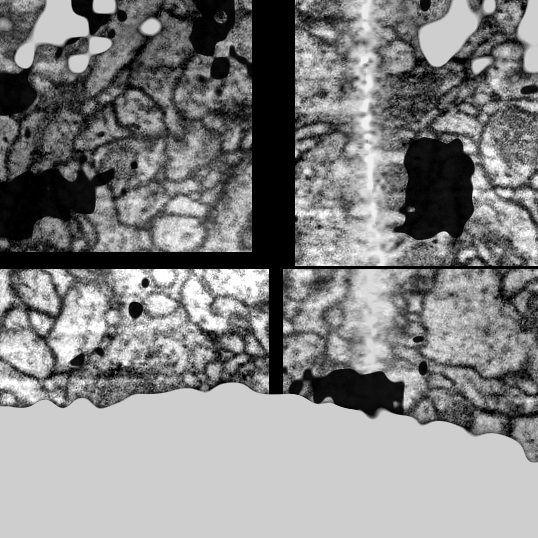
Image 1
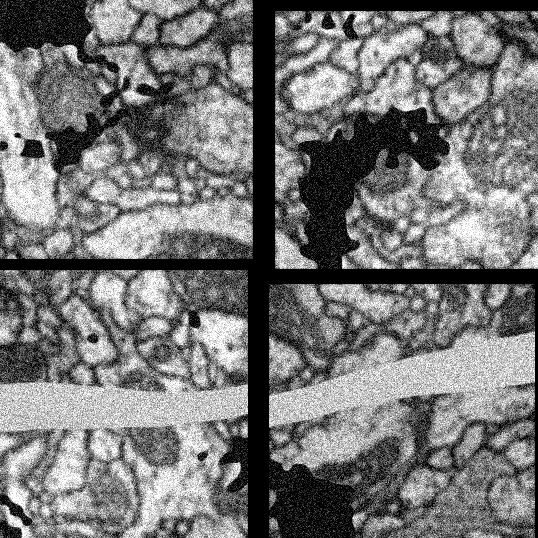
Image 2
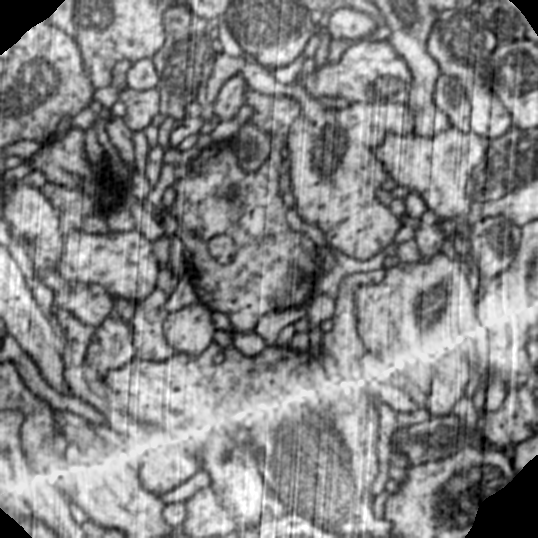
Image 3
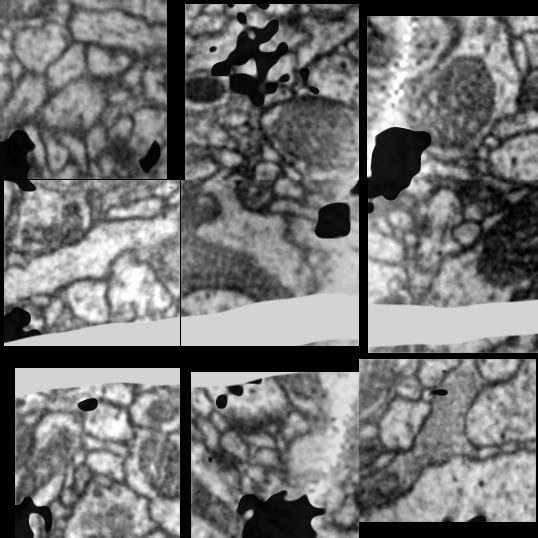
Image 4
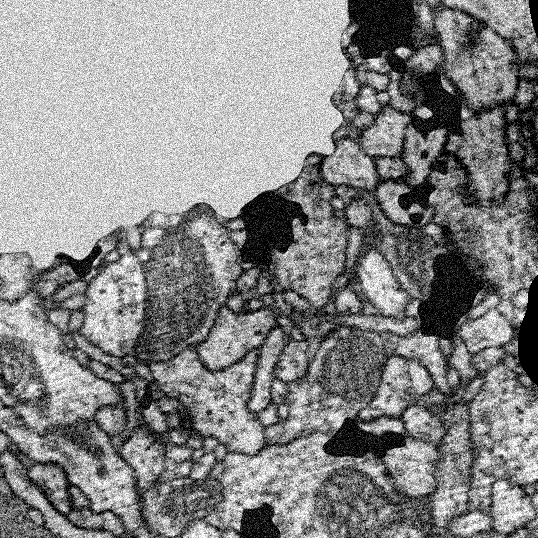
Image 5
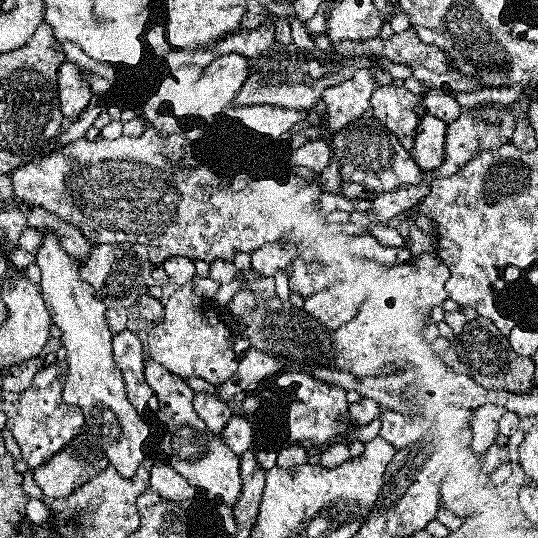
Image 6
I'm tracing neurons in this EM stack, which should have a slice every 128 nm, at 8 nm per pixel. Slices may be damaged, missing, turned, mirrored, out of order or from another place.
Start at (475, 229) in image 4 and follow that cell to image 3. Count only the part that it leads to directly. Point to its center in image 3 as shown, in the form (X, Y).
(142, 74)

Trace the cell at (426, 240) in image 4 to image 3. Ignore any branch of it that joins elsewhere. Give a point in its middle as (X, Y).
(179, 61)

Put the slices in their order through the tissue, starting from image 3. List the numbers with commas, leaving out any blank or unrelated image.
3, 1, 6, 5, 2, 4

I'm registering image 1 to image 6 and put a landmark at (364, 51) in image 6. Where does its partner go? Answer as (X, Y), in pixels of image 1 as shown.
(32, 145)

